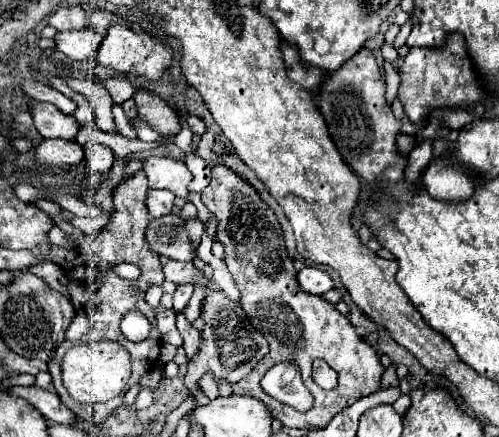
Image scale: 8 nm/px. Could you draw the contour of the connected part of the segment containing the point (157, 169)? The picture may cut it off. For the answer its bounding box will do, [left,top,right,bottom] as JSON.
[142,156,192,198]

